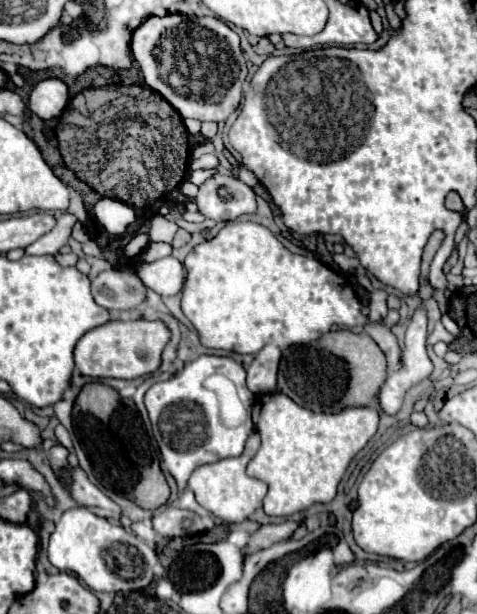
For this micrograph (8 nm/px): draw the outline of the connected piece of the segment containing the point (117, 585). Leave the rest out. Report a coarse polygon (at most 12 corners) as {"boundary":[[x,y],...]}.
{"boundary":[[86,507],[66,511],[48,559],[92,591],[148,587],[156,553]]}

